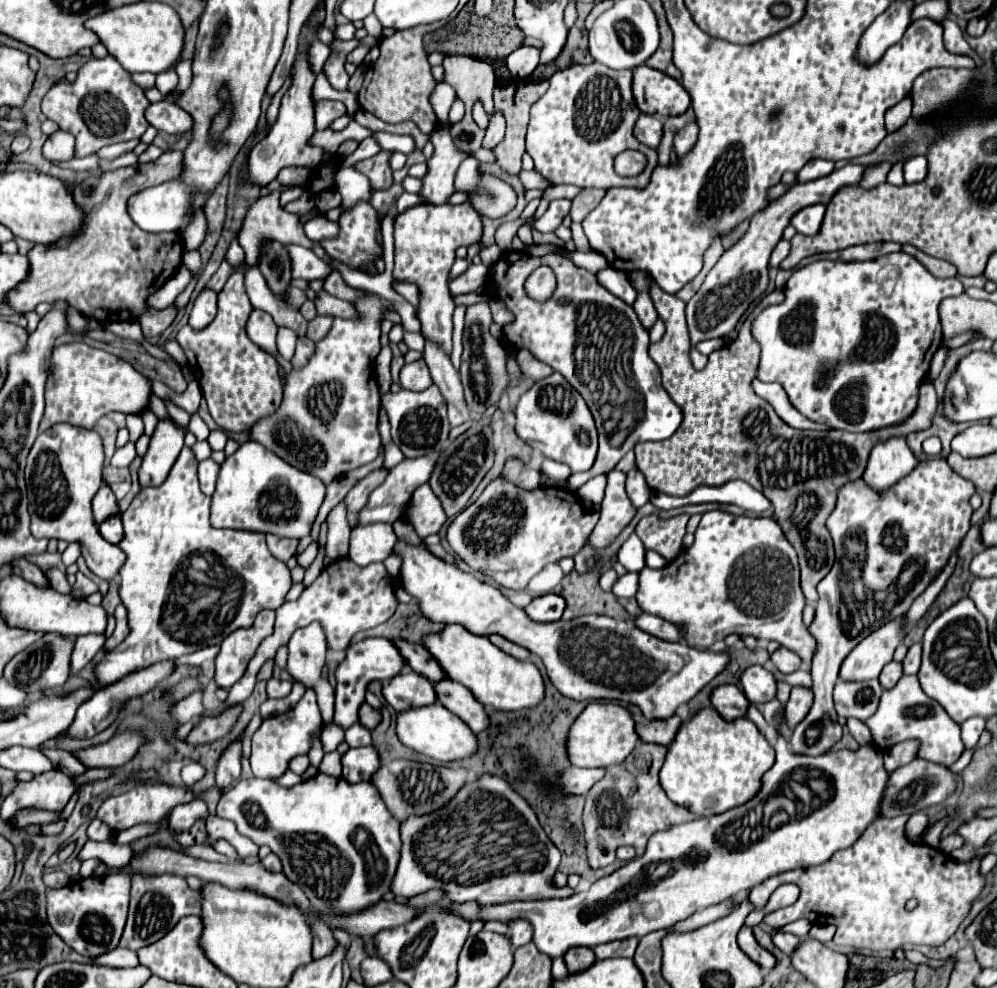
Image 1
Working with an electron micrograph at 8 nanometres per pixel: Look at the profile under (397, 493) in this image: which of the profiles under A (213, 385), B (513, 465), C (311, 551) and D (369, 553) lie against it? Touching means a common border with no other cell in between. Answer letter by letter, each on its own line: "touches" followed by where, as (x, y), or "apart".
A: apart
B: apart
C: apart
D: touches (375, 522)

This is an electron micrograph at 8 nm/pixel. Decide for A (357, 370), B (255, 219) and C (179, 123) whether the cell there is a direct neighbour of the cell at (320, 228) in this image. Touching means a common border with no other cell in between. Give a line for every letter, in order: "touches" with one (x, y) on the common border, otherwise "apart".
A: apart
B: touches (307, 236)
C: apart

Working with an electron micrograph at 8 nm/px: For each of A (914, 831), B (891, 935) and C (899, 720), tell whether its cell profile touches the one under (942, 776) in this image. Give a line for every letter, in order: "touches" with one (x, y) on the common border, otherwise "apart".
A: touches (918, 811)
B: touches (895, 816)
C: touches (932, 762)

